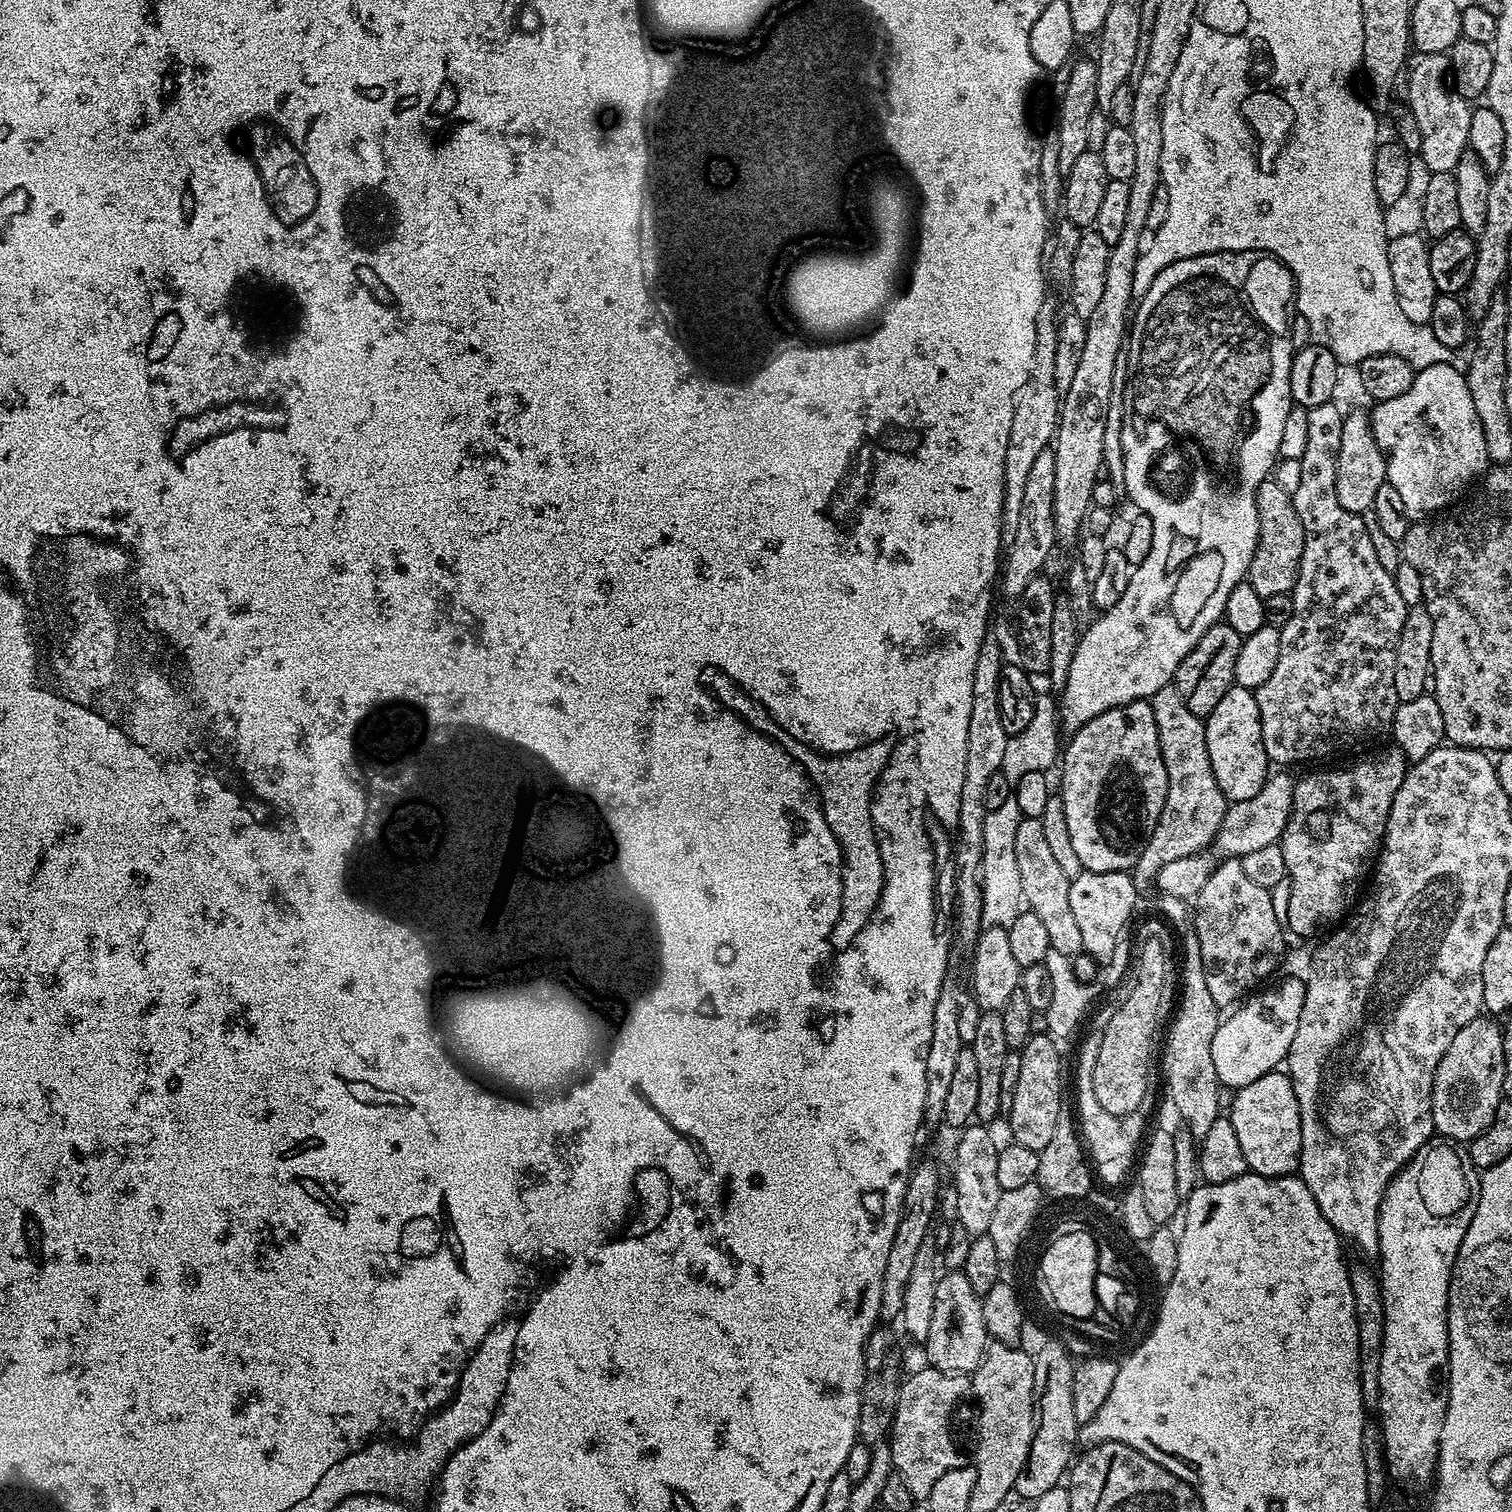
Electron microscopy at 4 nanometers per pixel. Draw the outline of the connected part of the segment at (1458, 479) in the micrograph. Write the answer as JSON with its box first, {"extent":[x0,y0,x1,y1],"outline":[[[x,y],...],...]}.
{"extent":[1370,364,1490,518],"outline":[[[1445,364],[1419,369],[1406,394],[1381,400],[1373,408],[1376,409],[1370,412],[1372,433],[1388,462],[1387,483],[1392,484],[1402,502],[1406,502],[1409,518],[1428,518],[1443,513],[1467,484],[1475,485],[1488,471],[1490,461],[1486,454],[1486,438],[1482,438],[1482,422],[1478,422],[1468,378],[1461,369]]]}

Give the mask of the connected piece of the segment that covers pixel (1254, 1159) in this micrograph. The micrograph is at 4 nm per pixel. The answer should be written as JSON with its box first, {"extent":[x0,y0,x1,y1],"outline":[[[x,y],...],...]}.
{"extent":[1230,1070,1302,1176],"outline":[[[1273,1070],[1254,1078],[1250,1086],[1235,1089],[1230,1119],[1238,1133],[1242,1154],[1246,1154],[1249,1169],[1260,1176],[1291,1176],[1300,1166],[1302,1122],[1298,1098],[1294,1094],[1292,1077]]]}

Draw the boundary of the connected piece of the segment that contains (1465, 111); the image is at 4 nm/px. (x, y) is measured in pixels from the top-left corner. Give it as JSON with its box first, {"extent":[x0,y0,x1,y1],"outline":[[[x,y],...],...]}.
{"extent":[1407,52,1473,173],"outline":[[[1426,52],[1419,57],[1416,65],[1411,65],[1412,73],[1408,76],[1408,106],[1407,111],[1417,119],[1422,134],[1422,146],[1418,156],[1426,162],[1426,166],[1433,172],[1455,173],[1462,154],[1468,148],[1468,135],[1470,134],[1470,118],[1473,105],[1463,100],[1456,93],[1450,83],[1450,69],[1447,55],[1443,52]]]}

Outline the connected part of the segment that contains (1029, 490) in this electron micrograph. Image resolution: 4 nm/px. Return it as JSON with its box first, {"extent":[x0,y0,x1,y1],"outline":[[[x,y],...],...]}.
{"extent":[998,447,1056,598],"outline":[[[1051,447],[1044,448],[1035,459],[1026,477],[1023,503],[1017,527],[1017,535],[1012,546],[1002,556],[1002,575],[998,580],[998,588],[1012,598],[1018,598],[1022,590],[1026,590],[1030,578],[1041,575],[1045,571],[1044,563],[1048,554],[1056,546],[1056,531],[1053,526],[1055,463]]]}

